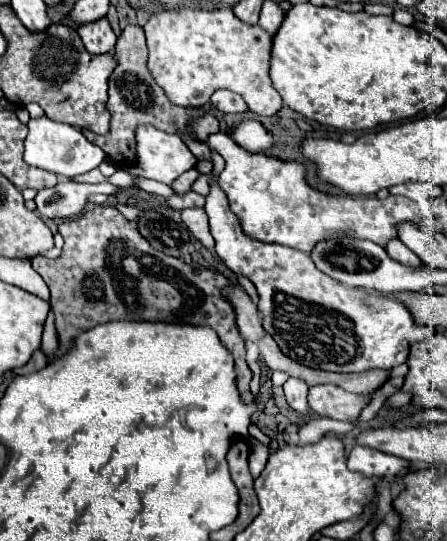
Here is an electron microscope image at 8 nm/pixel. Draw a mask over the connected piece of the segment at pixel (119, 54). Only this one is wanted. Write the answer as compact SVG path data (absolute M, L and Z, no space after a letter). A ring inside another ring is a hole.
M128 25L122 35L118 37L114 55L118 59L118 67L114 69L112 77L110 77L110 89L108 89L108 111L112 113L112 125L110 125L110 133L108 135L96 135L88 129L84 129L84 137L98 145L110 159L120 155L122 159L118 161L120 169L130 169L136 165L136 127L138 125L152 125L160 131L166 133L174 133L174 135L186 135L190 139L196 139L194 131L190 129L190 123L198 117L204 117L206 111L204 107L178 107L172 105L162 87L158 87L158 83L154 83L148 67L146 67L146 59L148 59L148 45L146 45L146 35L144 29L140 25Z

